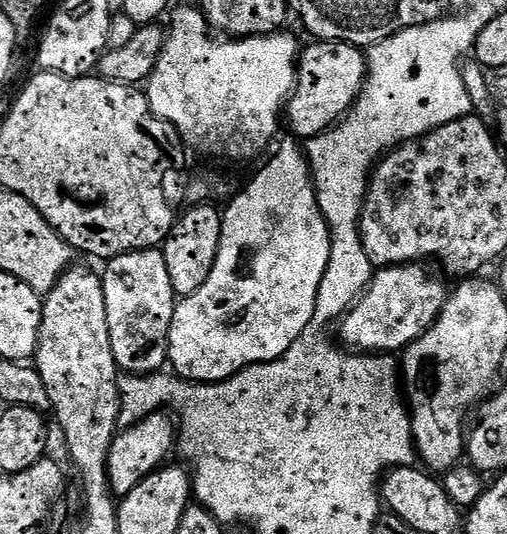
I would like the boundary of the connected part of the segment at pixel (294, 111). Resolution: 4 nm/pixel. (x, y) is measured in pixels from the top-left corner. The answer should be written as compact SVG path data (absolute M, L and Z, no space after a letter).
M311 42L299 54L297 83L285 109L285 120L291 123L300 141L320 136L334 128L363 92L367 83L367 58L362 47L338 42Z

